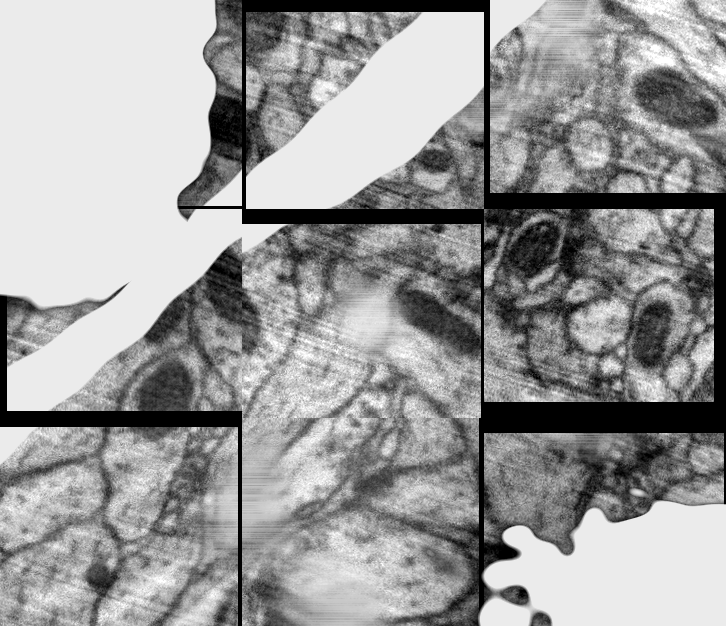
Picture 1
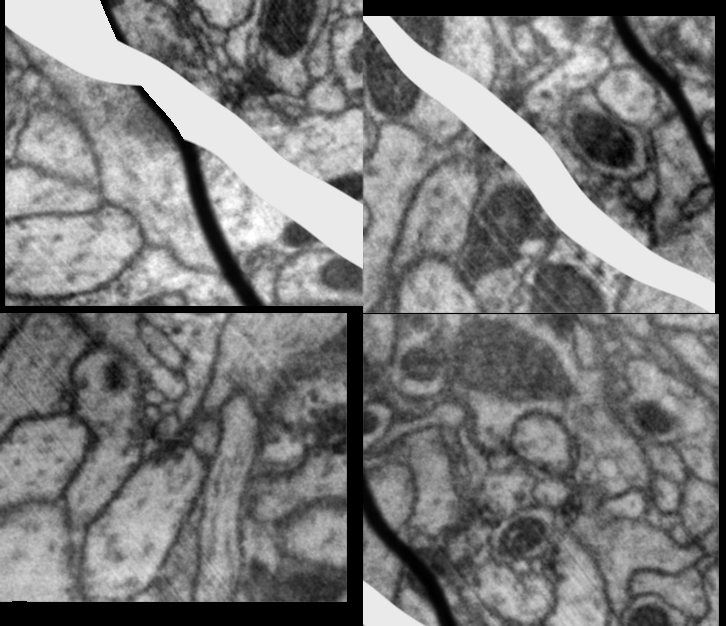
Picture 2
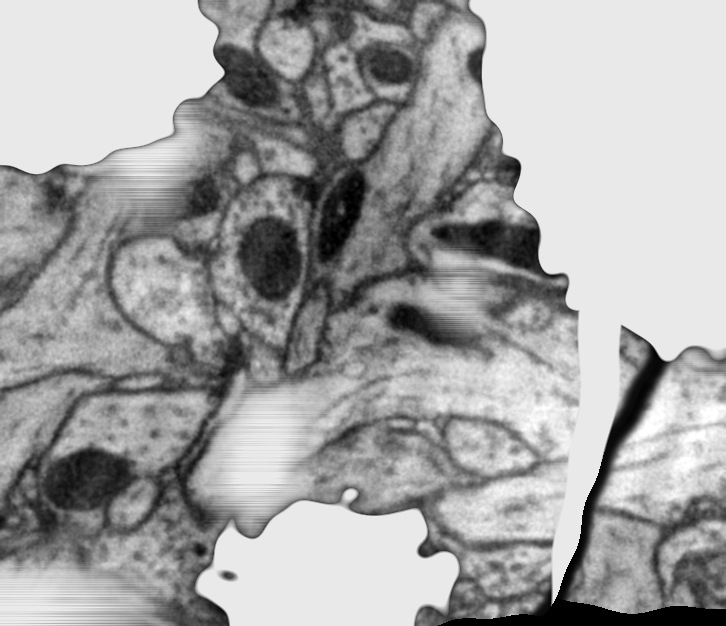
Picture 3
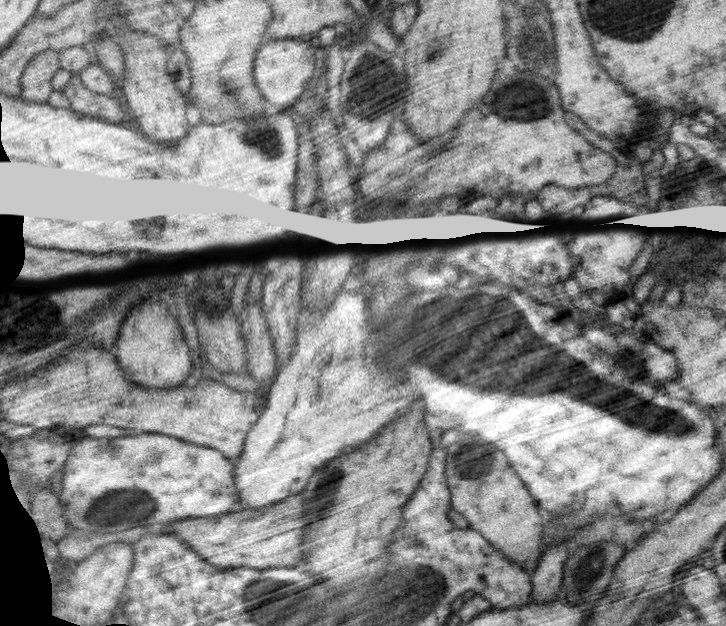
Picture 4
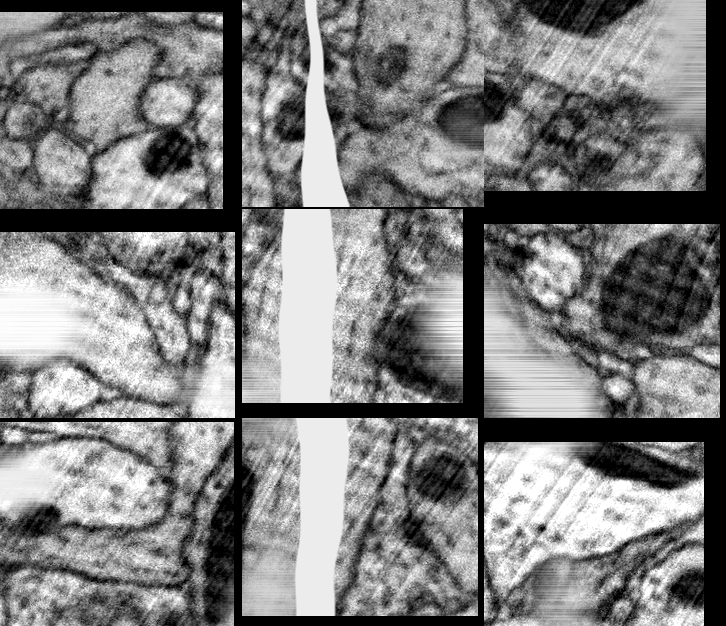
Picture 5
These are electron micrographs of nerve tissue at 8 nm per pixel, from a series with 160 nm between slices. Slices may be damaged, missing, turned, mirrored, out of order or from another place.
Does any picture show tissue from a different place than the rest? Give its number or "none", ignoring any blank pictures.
none

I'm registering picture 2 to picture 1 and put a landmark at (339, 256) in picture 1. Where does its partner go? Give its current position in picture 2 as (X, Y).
(692, 209)

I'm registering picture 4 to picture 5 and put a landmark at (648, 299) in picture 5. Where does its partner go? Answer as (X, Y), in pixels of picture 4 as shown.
(690, 262)

